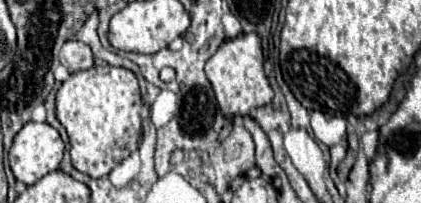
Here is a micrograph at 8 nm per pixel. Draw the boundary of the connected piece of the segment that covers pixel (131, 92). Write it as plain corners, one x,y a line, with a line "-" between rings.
91,67
71,73
57,91
57,119
65,127
71,145
73,167
91,179
101,179
139,147
143,135
141,107
143,95
133,71
125,67

